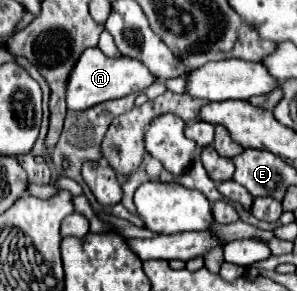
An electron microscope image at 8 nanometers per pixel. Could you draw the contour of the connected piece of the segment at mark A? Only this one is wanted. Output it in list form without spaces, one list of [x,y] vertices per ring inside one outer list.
[[[86,48],[80,56],[80,60],[74,64],[70,76],[68,76],[68,88],[66,88],[66,106],[70,110],[88,110],[100,102],[124,98],[128,94],[142,92],[146,86],[156,82],[156,78],[148,72],[144,64],[138,60],[132,60],[128,56],[120,58],[106,58],[100,48]]]

